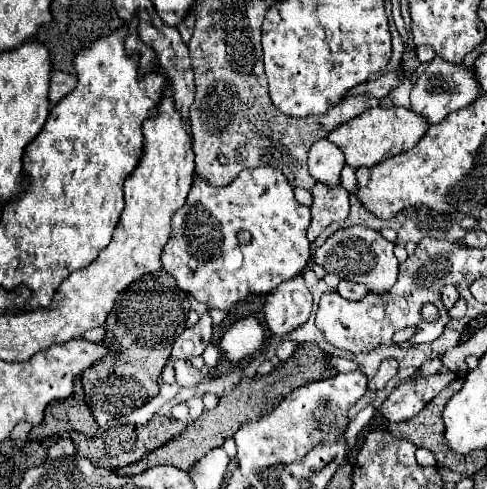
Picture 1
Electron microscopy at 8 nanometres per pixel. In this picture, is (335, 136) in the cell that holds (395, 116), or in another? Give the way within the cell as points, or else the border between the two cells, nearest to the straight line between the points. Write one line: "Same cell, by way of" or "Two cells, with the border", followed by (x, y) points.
Same cell, by way of (381, 131), (366, 129)

